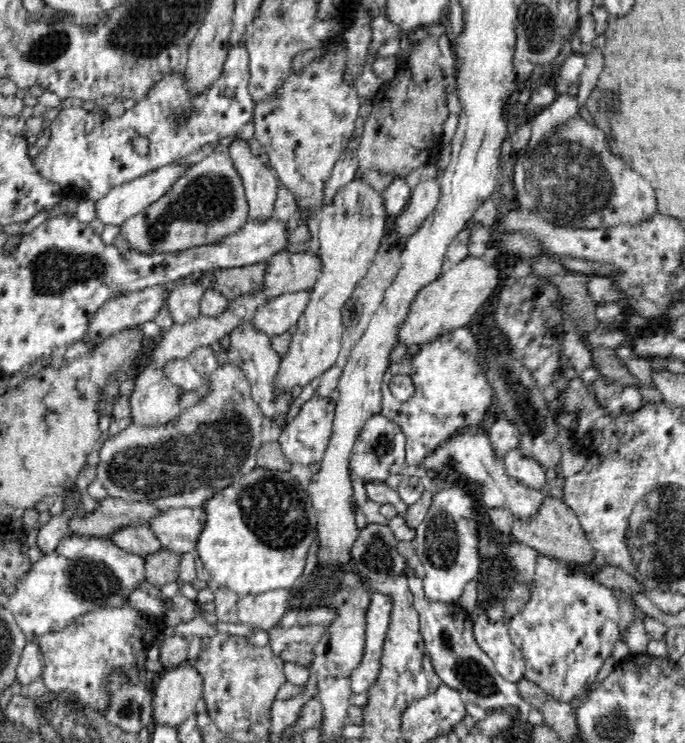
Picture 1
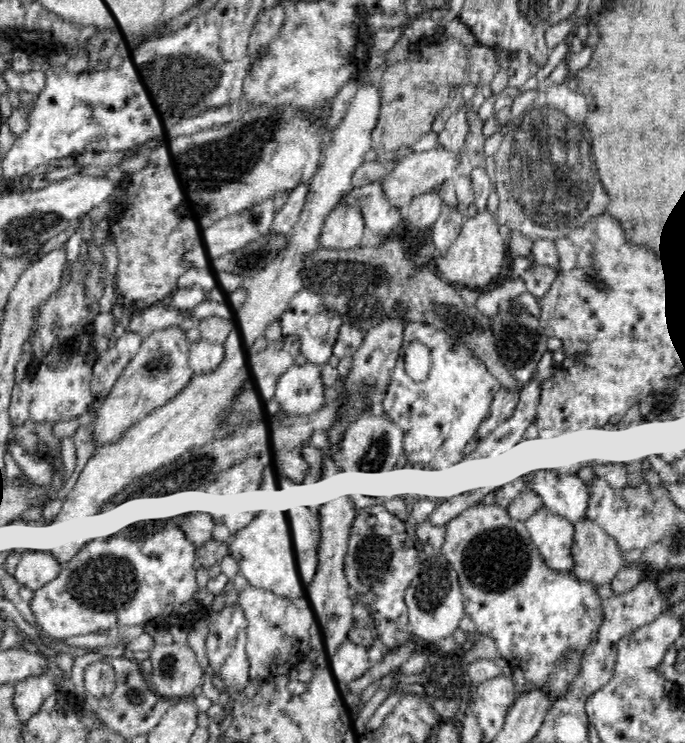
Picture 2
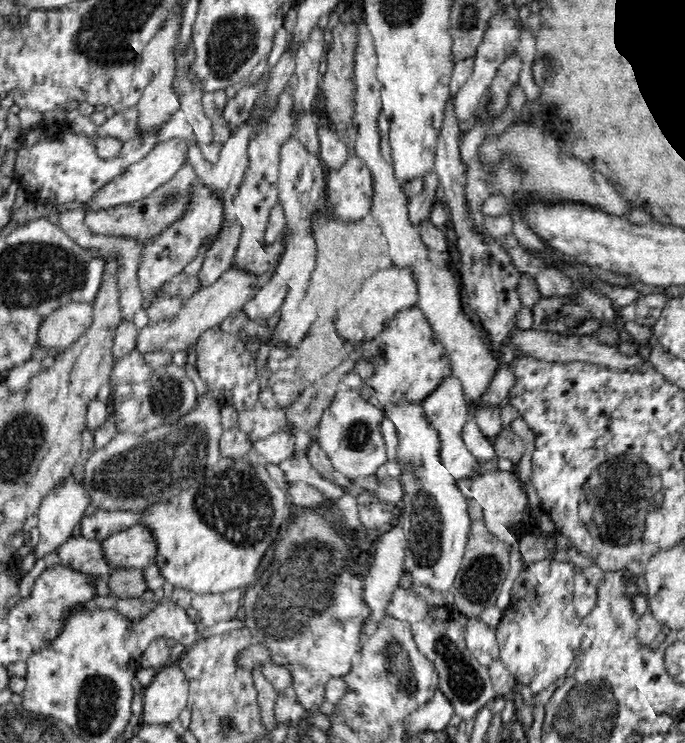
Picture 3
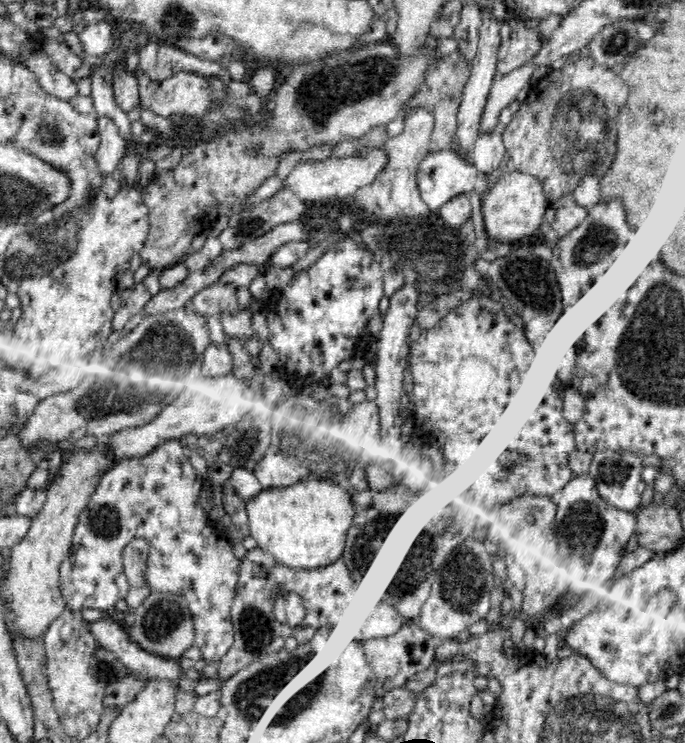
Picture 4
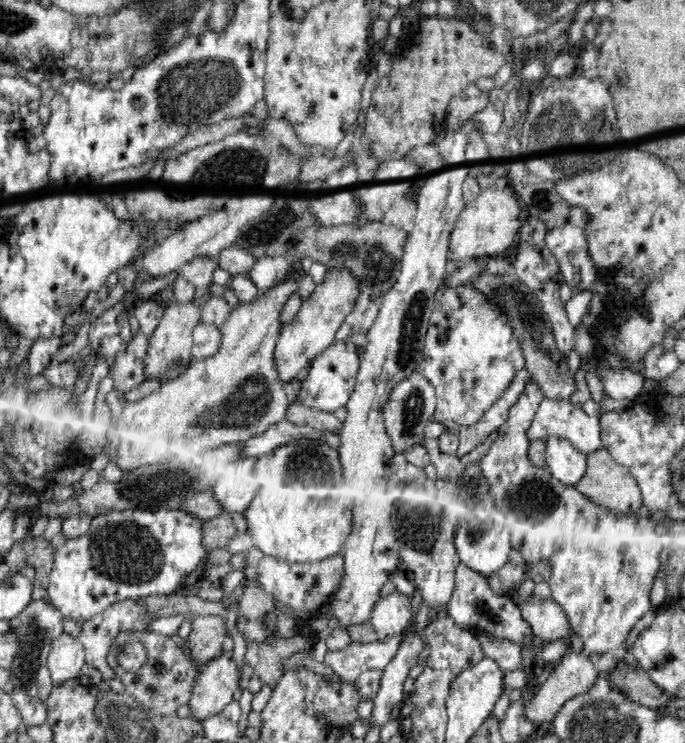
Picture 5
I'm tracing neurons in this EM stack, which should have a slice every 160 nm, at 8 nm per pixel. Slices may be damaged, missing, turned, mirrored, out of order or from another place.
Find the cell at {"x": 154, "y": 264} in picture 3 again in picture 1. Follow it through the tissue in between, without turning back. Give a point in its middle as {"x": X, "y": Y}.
{"x": 185, "y": 307}

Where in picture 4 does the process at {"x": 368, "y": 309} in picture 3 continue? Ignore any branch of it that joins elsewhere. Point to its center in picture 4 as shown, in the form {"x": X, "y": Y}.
{"x": 515, "y": 207}

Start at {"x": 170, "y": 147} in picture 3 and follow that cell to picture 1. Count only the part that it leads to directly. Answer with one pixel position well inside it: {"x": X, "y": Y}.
{"x": 130, "y": 200}

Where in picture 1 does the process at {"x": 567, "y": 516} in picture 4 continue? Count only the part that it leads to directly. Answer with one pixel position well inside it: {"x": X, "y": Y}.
{"x": 473, "y": 455}

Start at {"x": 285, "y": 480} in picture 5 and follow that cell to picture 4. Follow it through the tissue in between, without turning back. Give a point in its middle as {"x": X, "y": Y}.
{"x": 306, "y": 527}

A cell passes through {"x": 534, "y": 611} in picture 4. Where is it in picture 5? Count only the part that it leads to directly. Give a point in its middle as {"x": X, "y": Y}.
{"x": 602, "y": 562}

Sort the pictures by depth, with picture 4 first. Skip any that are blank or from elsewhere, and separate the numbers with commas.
4, 2, 5, 1, 3

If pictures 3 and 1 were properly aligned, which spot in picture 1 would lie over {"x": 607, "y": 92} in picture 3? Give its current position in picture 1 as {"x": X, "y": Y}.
{"x": 662, "y": 120}

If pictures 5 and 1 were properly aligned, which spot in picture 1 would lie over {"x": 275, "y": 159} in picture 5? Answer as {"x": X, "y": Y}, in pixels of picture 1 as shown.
{"x": 261, "y": 177}

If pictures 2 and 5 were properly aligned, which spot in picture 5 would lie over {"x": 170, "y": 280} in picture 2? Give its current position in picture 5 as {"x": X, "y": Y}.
{"x": 174, "y": 264}

